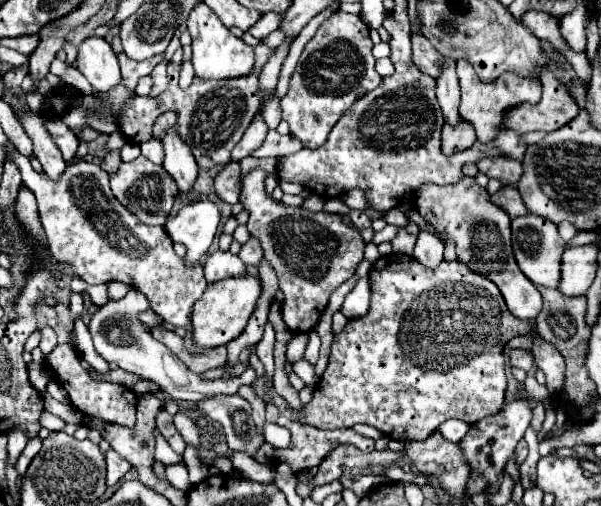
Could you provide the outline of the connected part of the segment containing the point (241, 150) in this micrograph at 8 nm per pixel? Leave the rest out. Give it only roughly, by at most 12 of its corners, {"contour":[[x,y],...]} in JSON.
{"contour":[[256,115],[242,141],[232,149],[232,159],[252,155],[268,133]]}

